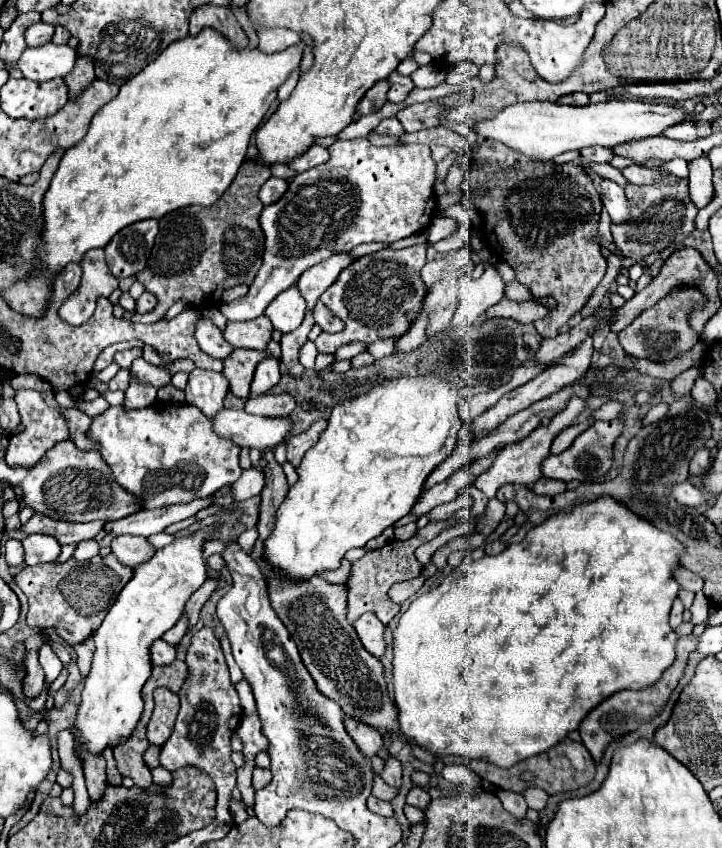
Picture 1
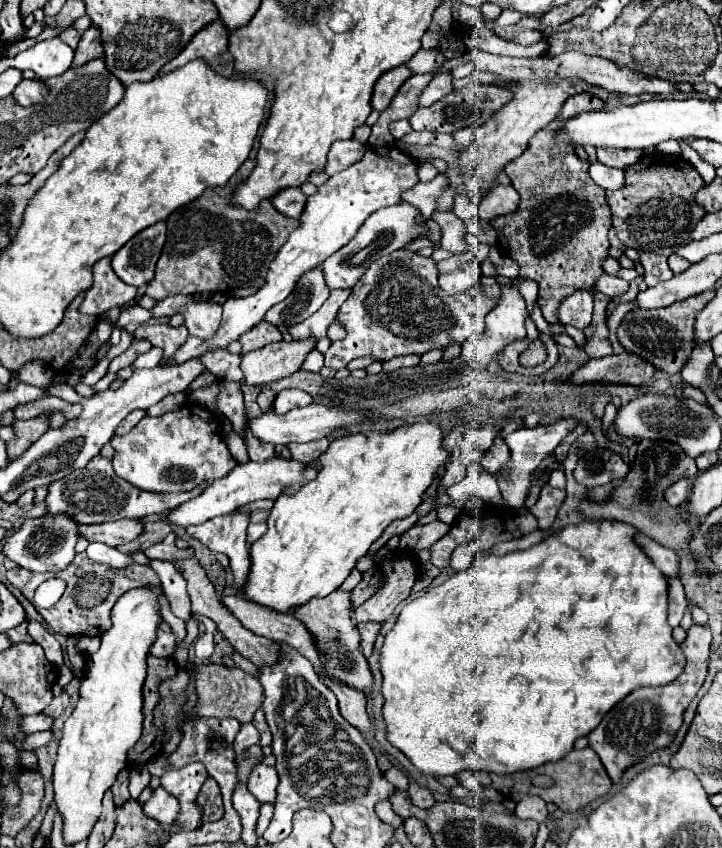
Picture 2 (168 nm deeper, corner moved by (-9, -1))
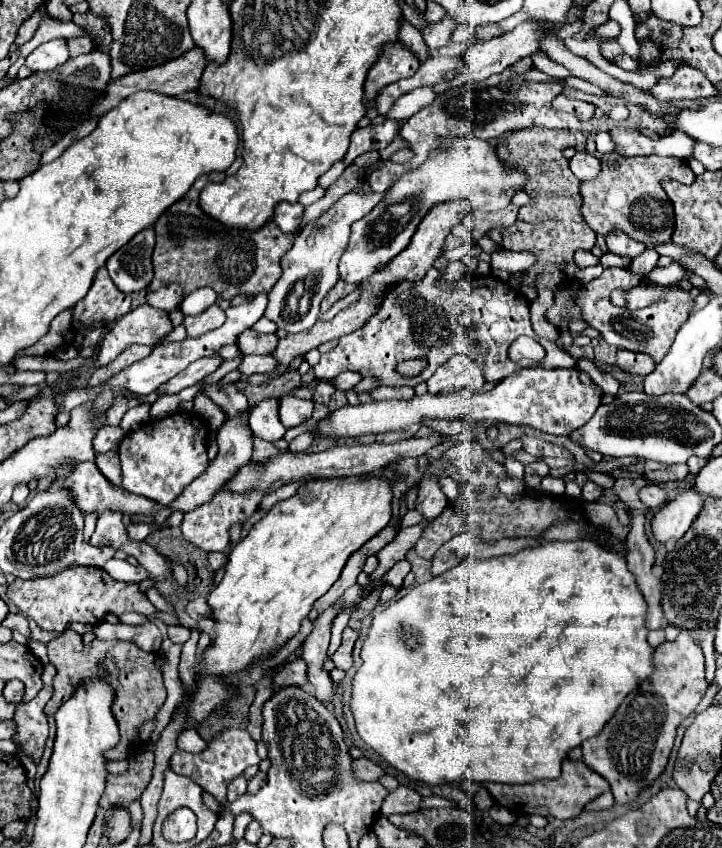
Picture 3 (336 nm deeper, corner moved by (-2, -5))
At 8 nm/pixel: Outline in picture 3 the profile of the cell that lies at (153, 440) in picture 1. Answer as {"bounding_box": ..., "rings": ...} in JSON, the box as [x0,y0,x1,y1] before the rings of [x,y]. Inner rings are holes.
{"bounding_box":[118,410,208,504],"rings":[[[178,410],[160,420],[150,420],[136,432],[124,436],[118,456],[122,464],[122,488],[168,504],[208,468],[208,424],[192,412]]]}

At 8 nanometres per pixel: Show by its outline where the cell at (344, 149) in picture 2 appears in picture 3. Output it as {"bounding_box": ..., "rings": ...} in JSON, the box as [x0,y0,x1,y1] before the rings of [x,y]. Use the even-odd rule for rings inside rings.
{"bounding_box":[342,118,400,166],"rings":[[[386,118],[382,124],[372,124],[372,126],[366,126],[366,128],[358,128],[352,134],[350,148],[348,148],[346,156],[342,158],[342,162],[346,166],[350,166],[350,164],[354,164],[354,160],[360,154],[370,152],[370,150],[386,148],[392,142],[392,138],[398,134],[398,128],[400,128],[400,124],[396,120],[390,120],[390,118]]]}

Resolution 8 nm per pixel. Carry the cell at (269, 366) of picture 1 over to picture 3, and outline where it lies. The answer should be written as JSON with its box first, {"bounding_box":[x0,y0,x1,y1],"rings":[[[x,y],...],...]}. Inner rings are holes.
{"bounding_box":[250,398,286,442],"rings":[[[266,398],[250,410],[250,428],[252,432],[268,442],[274,442],[284,436],[286,428],[278,420],[278,400]]]}

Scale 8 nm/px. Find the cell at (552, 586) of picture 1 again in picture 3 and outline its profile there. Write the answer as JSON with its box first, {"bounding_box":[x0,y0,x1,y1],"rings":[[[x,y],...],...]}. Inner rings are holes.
{"bounding_box":[352,540,654,786],"rings":[[[594,540],[546,542],[536,548],[520,550],[518,554],[490,560],[468,556],[456,568],[432,578],[426,584],[414,586],[404,598],[396,600],[374,618],[360,654],[364,664],[356,672],[352,684],[352,712],[356,718],[356,730],[360,738],[396,770],[432,786],[462,780],[526,784],[544,778],[558,778],[560,764],[568,750],[580,746],[586,738],[596,736],[612,718],[620,702],[632,690],[636,690],[644,678],[654,674],[654,648],[646,640],[650,632],[646,628],[646,614],[648,604],[644,602],[640,588],[636,586],[634,574],[628,570],[626,558],[596,544]]]}

